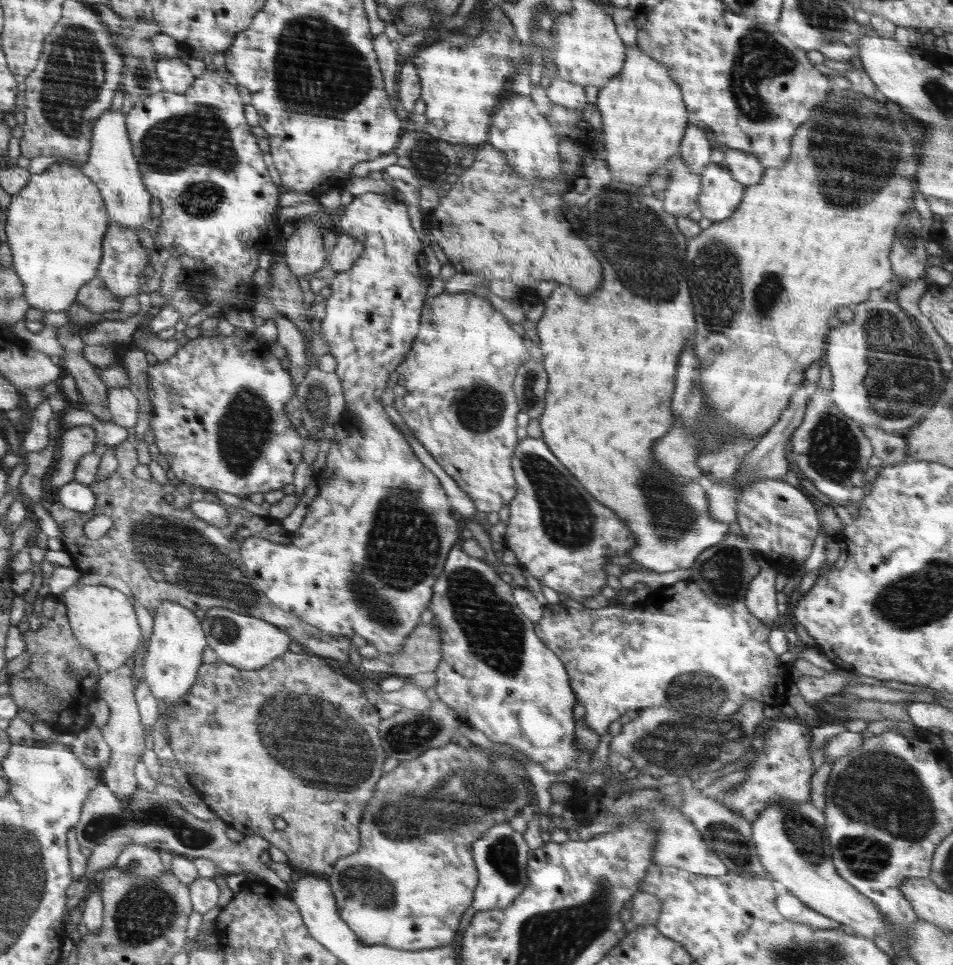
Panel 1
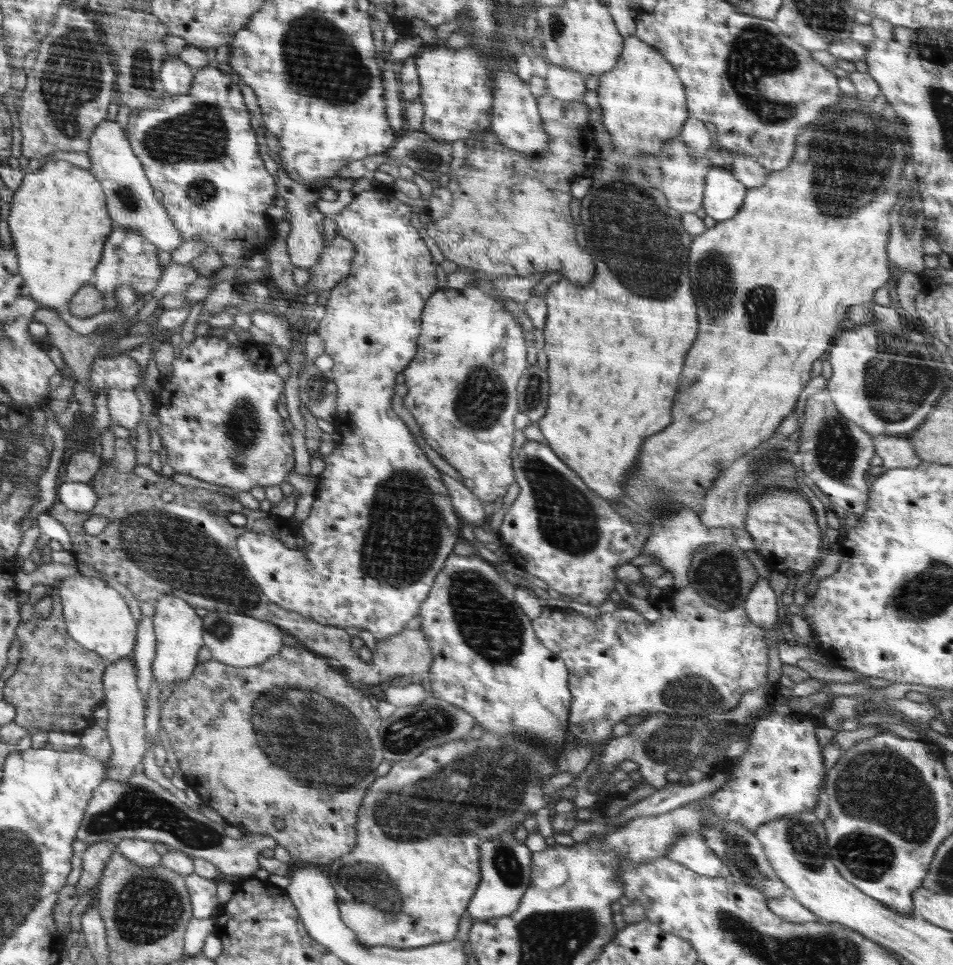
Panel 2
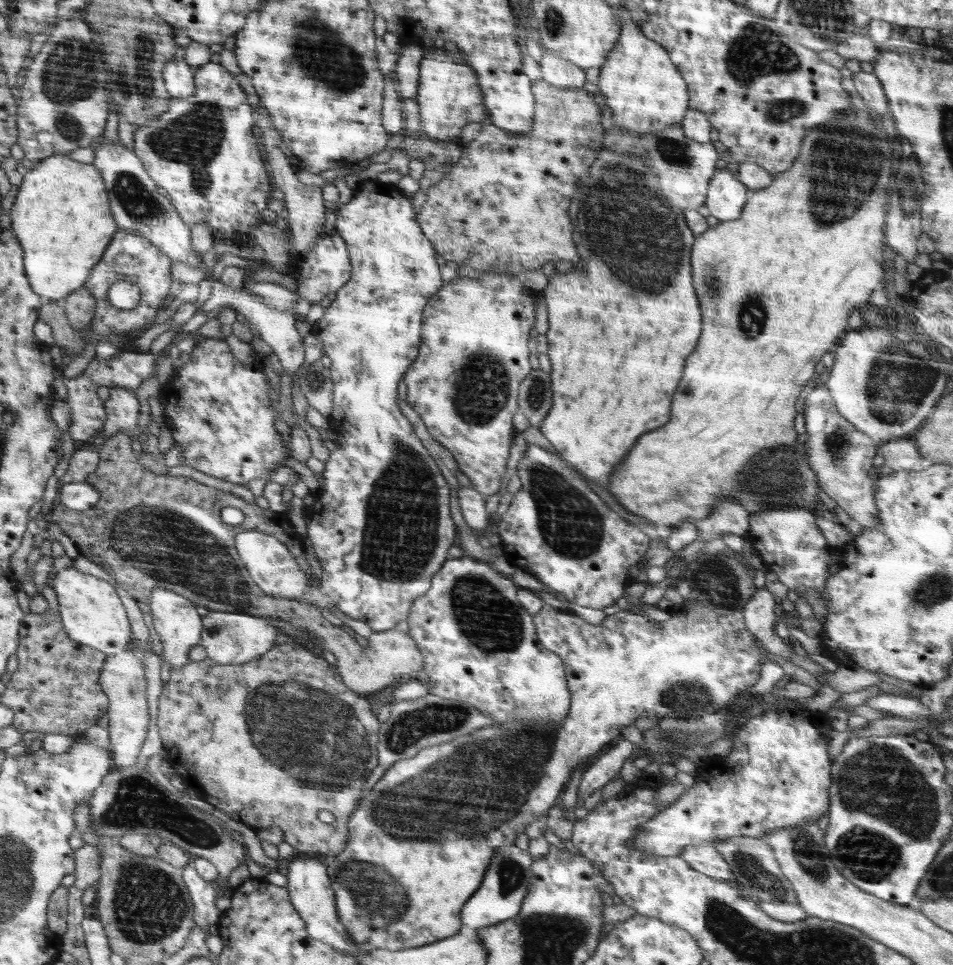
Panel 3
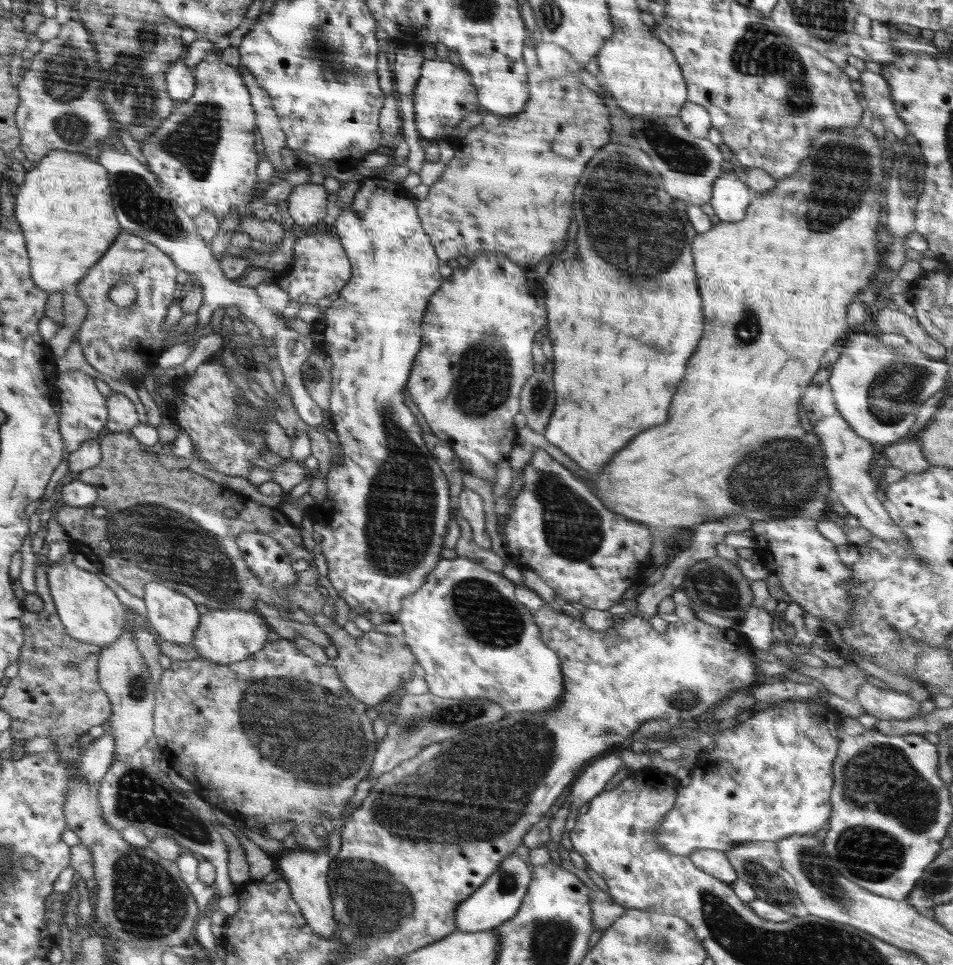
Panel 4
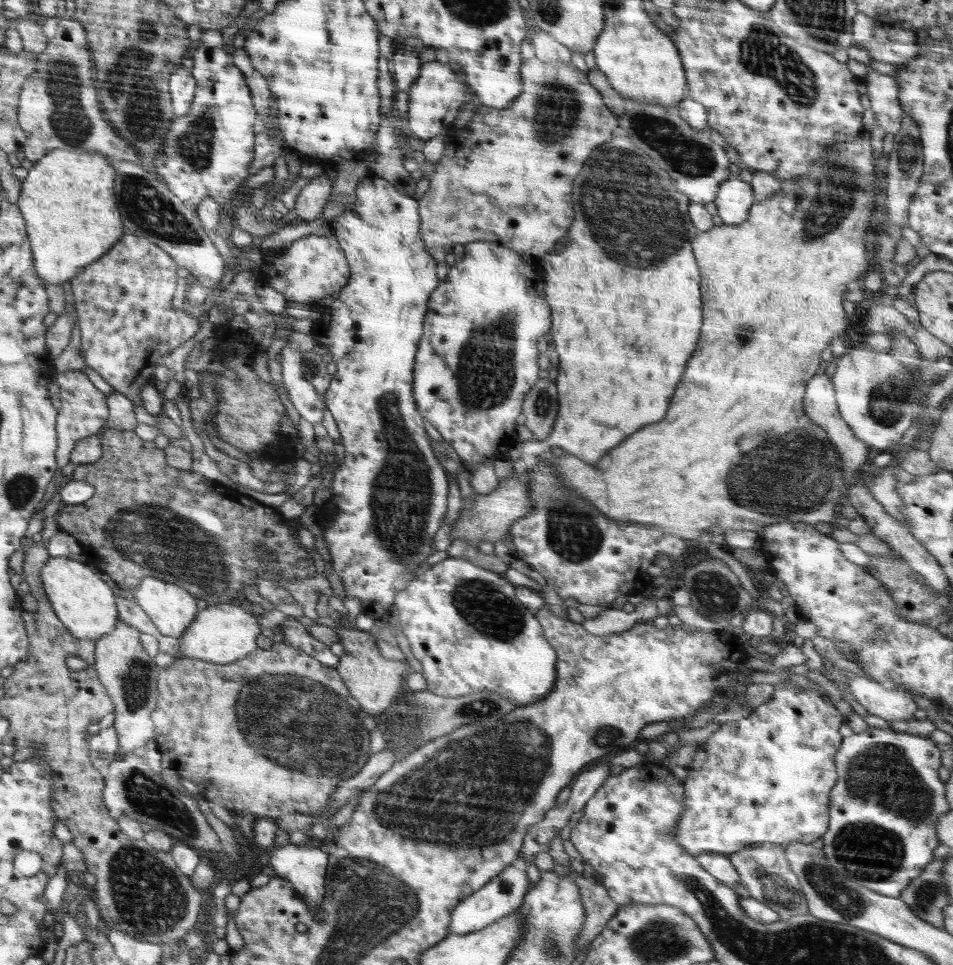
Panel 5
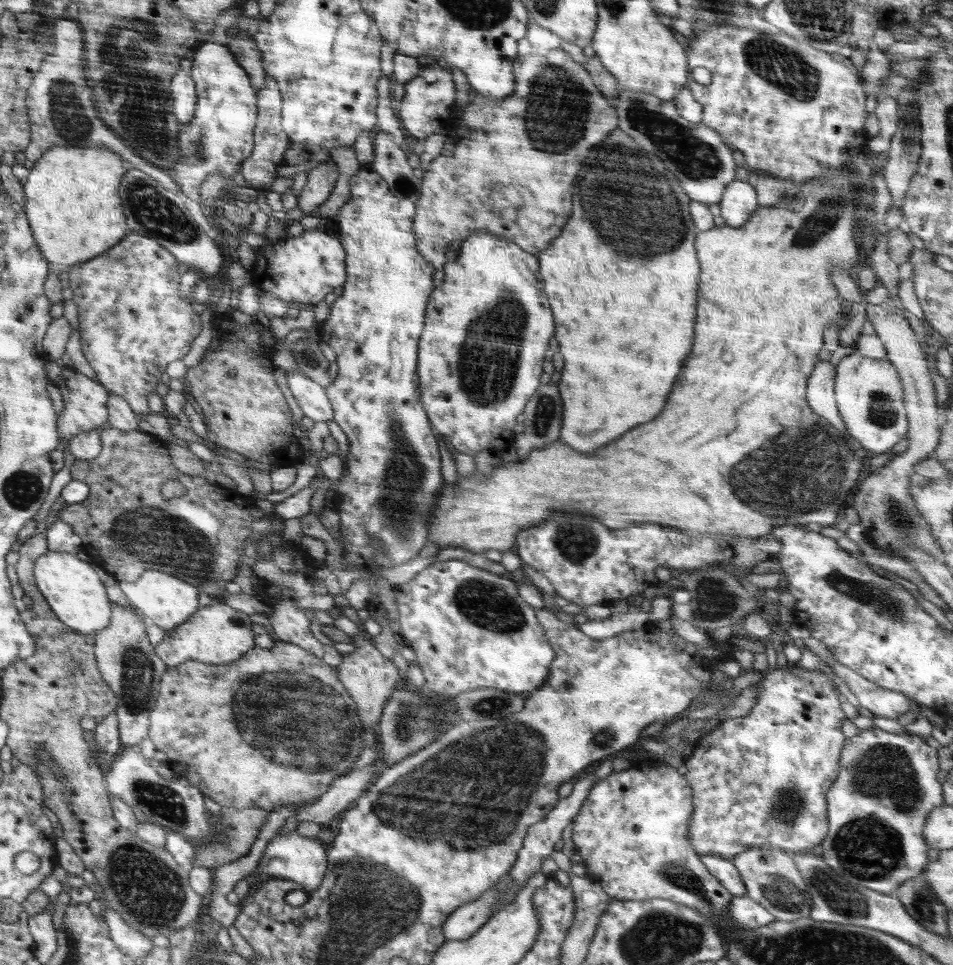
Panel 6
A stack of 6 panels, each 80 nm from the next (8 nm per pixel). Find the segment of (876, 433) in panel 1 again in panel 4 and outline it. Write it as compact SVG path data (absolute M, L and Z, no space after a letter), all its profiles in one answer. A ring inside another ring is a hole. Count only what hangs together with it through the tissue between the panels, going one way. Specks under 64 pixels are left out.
M918 440L912 442L896 442L884 447L887 464L903 470L905 473L921 473L932 467L922 452Z

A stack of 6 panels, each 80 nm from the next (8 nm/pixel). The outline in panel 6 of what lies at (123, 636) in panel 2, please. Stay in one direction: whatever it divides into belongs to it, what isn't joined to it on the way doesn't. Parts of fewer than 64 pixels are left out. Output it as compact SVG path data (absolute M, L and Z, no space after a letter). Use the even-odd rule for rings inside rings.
M48 551L34 566L34 582L42 591L54 614L71 630L82 635L96 635L111 624L113 608L106 596L104 584L96 576L94 568L77 558L76 554Z

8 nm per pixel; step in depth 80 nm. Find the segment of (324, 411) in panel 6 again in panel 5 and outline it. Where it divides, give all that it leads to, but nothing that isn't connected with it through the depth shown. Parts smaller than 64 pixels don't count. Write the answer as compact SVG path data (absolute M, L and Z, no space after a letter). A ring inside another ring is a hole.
M292 331L285 346L280 350L282 359L279 363L282 366L284 388L296 412L310 424L321 422L322 414L327 409L324 398L321 398L301 371L304 353L317 343L310 333Z

